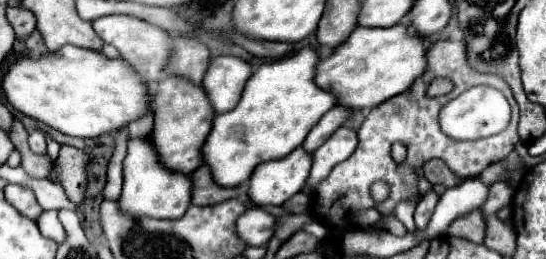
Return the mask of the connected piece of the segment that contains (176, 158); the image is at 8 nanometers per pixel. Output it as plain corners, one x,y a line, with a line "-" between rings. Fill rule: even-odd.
165,77
159,81
155,91
155,125
147,139
155,147
161,165
173,173
189,175
195,171
203,163
201,147
211,131
213,117
215,113
199,85
193,85
183,77

